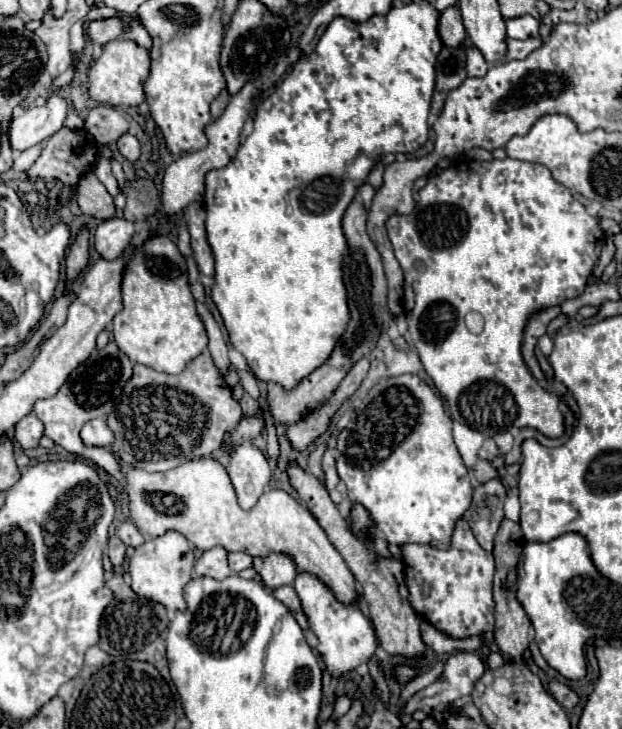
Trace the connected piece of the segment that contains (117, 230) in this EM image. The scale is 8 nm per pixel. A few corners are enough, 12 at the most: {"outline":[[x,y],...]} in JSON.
{"outline":[[125,218],[103,220],[95,248],[115,260],[129,246],[135,224]]}

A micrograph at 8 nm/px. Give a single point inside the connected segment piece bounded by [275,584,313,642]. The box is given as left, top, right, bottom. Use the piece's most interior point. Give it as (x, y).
(286, 594)

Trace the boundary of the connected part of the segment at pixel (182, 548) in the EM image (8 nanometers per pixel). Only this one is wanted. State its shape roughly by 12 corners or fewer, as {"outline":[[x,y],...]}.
{"outline":[[173,530],[129,560],[131,588],[185,610],[195,556]]}

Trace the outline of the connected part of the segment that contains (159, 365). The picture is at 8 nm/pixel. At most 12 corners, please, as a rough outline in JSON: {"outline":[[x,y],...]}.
{"outline":[[167,236],[135,248],[113,338],[179,374],[207,348],[187,264]]}

